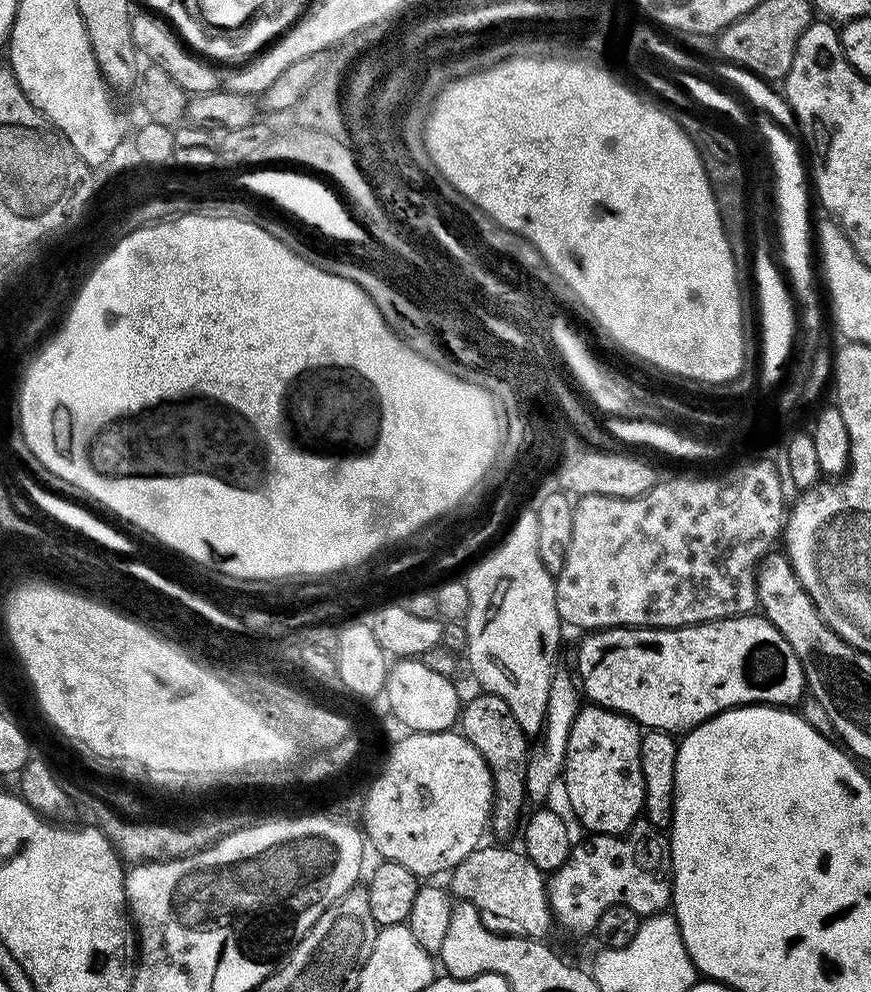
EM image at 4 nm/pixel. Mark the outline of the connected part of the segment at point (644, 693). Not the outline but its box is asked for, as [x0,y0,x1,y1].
[575,614,806,734]

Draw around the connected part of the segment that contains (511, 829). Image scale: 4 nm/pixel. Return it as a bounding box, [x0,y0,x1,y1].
[458,692,530,838]

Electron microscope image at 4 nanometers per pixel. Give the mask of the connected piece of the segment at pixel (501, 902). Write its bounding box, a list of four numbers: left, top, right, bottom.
[450,848,554,941]

